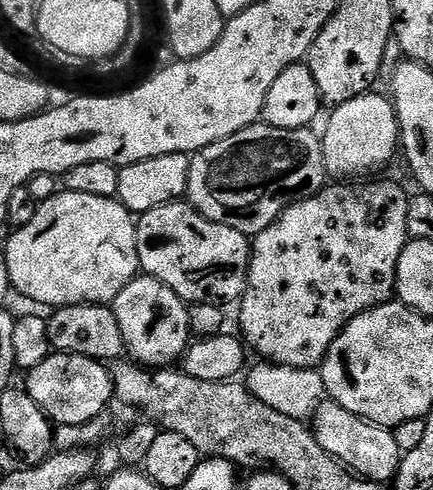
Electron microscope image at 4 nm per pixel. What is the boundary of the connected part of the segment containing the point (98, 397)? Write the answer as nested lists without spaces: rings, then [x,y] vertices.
[[[52,351],[41,366],[30,369],[26,376],[25,389],[29,398],[55,426],[77,426],[104,415],[108,411],[107,403],[112,403],[115,394],[110,367],[102,360],[85,358],[81,354]]]

